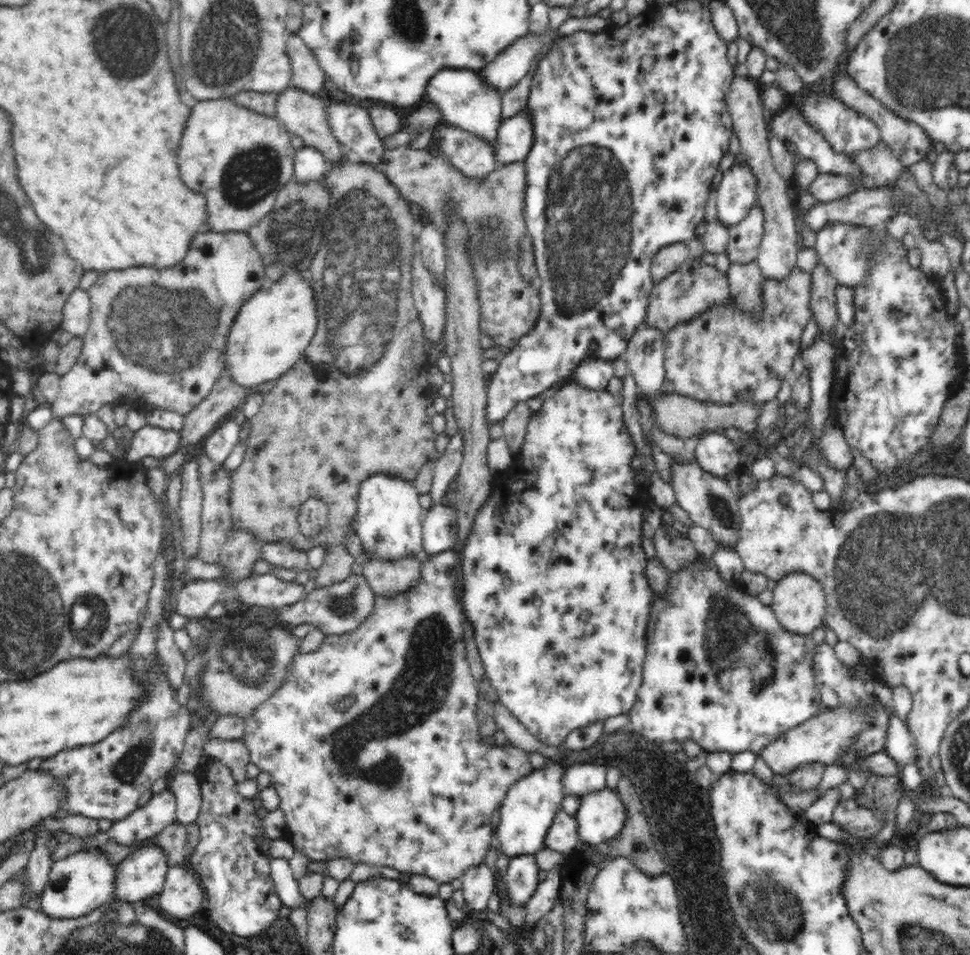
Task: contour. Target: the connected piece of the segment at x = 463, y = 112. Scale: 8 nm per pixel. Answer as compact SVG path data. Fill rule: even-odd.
M442 69L428 81L426 87L426 98L436 104L448 124L488 141L494 152L497 130L502 120L502 95L490 84L482 83L478 71L470 69Z

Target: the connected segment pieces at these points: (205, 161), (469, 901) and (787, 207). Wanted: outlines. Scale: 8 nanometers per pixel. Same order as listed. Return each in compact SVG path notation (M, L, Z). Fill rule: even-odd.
M231 98L199 101L191 108L180 148L178 166L182 180L196 192L206 196L208 224L212 230L247 230L264 218L274 207L279 190L293 178L295 149L290 144L292 134L274 116L268 117L232 102Z
M484 862L478 866L468 868L461 876L461 892L463 894L465 907L469 910L482 911L487 908L488 900L495 891L495 874Z
M736 76L734 82L731 82L725 99L730 116L732 116L733 130L736 130L740 138L742 154L759 180L756 205L761 206L765 225L756 261L766 279L778 281L788 276L790 270L796 266L796 252L798 252L796 244L800 242L800 231L799 221L794 213L795 206L792 203L793 193L788 188L788 182L782 180L772 162L769 132L764 122L764 114L762 114L764 112L762 110L763 100L760 100L760 92L756 84L748 82L746 78Z

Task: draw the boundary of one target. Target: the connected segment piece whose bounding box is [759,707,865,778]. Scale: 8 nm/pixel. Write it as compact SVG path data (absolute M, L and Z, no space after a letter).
M846 707L827 709L797 727L782 732L782 735L765 746L759 755L774 774L788 778L802 764L818 763L826 766L838 764L838 756L841 756L842 752L854 749L854 740L862 728L865 728L862 708L855 711L850 711Z

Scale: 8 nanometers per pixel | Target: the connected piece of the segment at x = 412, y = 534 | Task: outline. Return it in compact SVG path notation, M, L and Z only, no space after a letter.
M376 474L360 483L354 528L371 558L402 560L410 553L423 554L422 520L426 518L426 512L410 482Z

